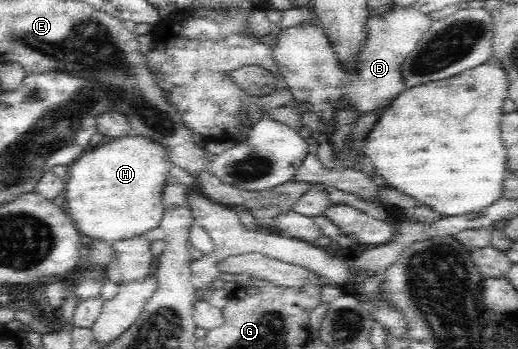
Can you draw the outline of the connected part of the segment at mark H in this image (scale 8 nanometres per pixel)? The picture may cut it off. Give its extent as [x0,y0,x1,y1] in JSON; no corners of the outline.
[63,134,172,242]

